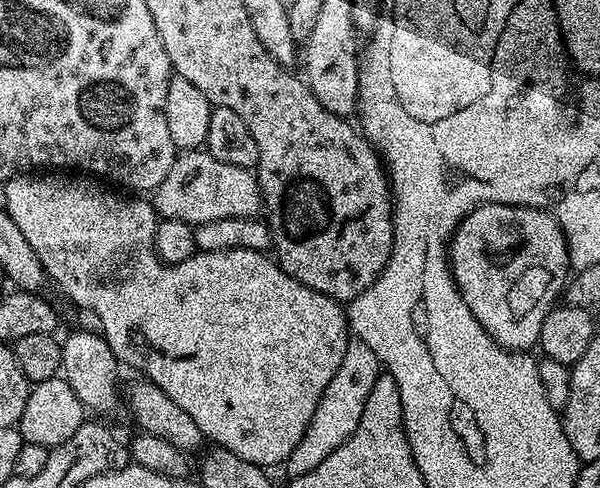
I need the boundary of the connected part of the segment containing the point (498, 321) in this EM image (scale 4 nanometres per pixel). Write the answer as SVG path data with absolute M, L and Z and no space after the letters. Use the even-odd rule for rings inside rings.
M485 203L476 211L469 212L460 221L459 228L451 236L451 242L449 244L449 266L451 268L451 276L455 278L455 284L465 301L465 305L469 305L473 317L477 317L477 321L481 321L481 325L489 333L489 337L493 337L493 341L497 341L501 346L508 347L512 353L527 353L538 344L541 325L545 321L548 313L551 312L551 308L556 306L558 299L555 298L558 295L560 298L564 294L565 280L569 275L567 238L563 236L561 225L548 211L533 209L532 207L514 207L513 205L501 205L500 203Z

